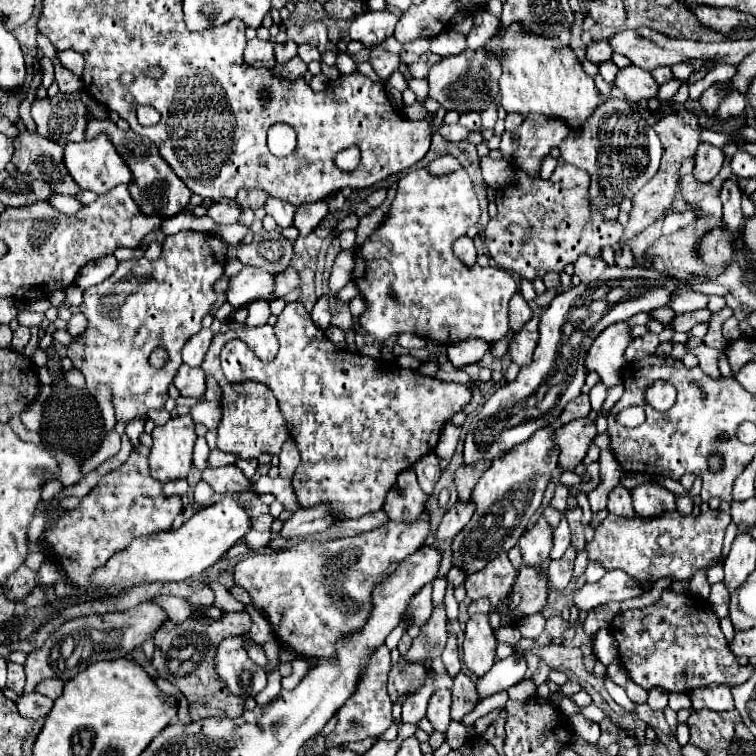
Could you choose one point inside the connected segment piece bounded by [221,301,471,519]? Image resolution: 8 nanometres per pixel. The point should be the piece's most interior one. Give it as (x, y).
(358, 422)

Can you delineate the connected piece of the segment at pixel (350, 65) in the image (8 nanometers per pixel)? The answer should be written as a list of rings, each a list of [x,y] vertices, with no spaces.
[[[337,53],[337,63],[335,67],[339,69],[341,75],[349,75],[355,71],[355,61],[347,53]]]

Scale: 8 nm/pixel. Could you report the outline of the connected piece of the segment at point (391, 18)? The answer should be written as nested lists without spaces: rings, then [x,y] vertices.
[[[369,11],[353,19],[349,33],[351,33],[351,39],[361,41],[365,47],[373,47],[393,35],[397,21],[399,17],[389,11]]]

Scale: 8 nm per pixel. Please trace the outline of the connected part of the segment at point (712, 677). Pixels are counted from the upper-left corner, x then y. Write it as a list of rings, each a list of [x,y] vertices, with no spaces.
[[[665,589],[653,605],[619,613],[611,621],[611,633],[619,643],[619,657],[627,675],[647,691],[661,687],[669,693],[689,693],[709,685],[733,687],[745,683],[755,671],[753,665],[739,665],[729,653],[719,617],[713,613],[711,603],[699,595]]]

